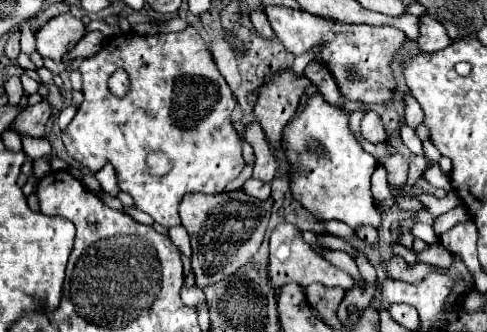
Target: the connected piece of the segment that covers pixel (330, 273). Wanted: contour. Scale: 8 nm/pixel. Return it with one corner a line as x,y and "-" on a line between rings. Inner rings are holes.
283,222
283,224
279,224
279,226
273,230
269,248
271,248
269,276
271,276
273,288
279,288
279,286
289,284
289,282
297,282
297,284
301,284
303,288
307,288
309,284
319,282
319,284
323,284
323,286
339,286
339,288
343,288
343,290
351,290
353,284
355,284
353,278
351,278
345,270
333,266
333,264
327,262
319,252
315,252
315,250
303,240
303,232
301,232
297,226
289,224
289,222

